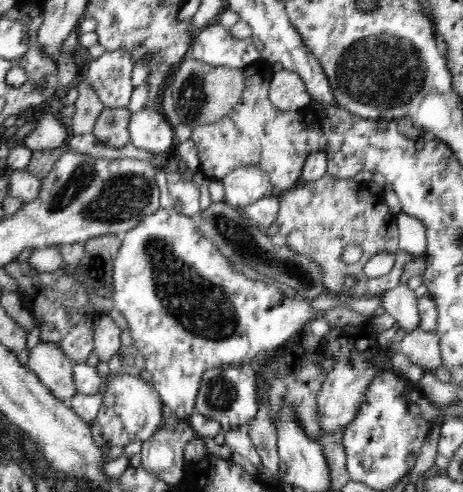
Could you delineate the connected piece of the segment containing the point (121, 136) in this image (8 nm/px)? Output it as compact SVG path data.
M104 107L93 124L93 136L104 146L110 148L122 148L126 143L131 142L128 123L132 111L128 107L106 108Z

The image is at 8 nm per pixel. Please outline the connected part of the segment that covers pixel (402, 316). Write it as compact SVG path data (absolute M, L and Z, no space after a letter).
M400 283L396 288L381 292L379 296L383 310L391 314L406 333L417 329L420 320L417 305L419 299L416 292L409 289L408 283Z

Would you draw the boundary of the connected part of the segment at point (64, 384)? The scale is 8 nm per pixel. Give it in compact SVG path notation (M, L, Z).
M40 341L30 350L28 364L29 369L58 400L69 404L77 390L72 374L73 363L66 358L62 347Z

